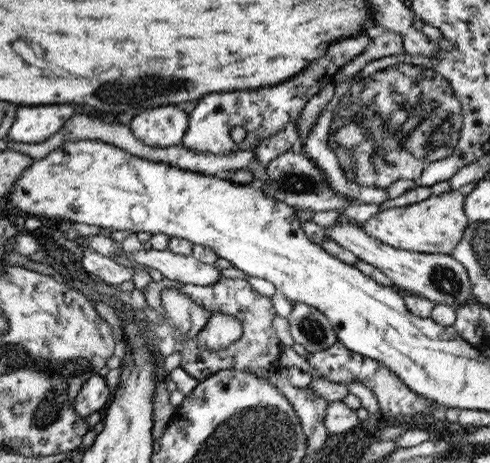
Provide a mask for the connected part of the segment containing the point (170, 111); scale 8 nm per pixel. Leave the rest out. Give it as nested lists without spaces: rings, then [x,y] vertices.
[[[175,104],[140,110],[129,122],[137,141],[150,148],[176,146],[183,139],[188,114]]]

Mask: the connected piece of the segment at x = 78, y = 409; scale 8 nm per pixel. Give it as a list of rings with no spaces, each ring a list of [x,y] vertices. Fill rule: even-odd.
[[[94,374],[81,385],[73,402],[73,410],[78,416],[85,418],[105,407],[112,392],[113,390],[105,385],[103,376]]]

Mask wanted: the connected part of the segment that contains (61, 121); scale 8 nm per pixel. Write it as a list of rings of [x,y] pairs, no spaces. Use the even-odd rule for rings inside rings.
[[[18,105],[6,139],[23,144],[37,144],[55,134],[72,116],[70,105]]]

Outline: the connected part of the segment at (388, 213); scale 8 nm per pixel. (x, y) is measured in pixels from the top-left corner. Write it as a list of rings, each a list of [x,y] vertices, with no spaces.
[[[449,191],[427,198],[405,207],[391,207],[377,211],[363,222],[362,229],[379,242],[420,253],[449,254],[457,241],[464,236],[469,220],[463,210],[464,196],[459,191]]]

